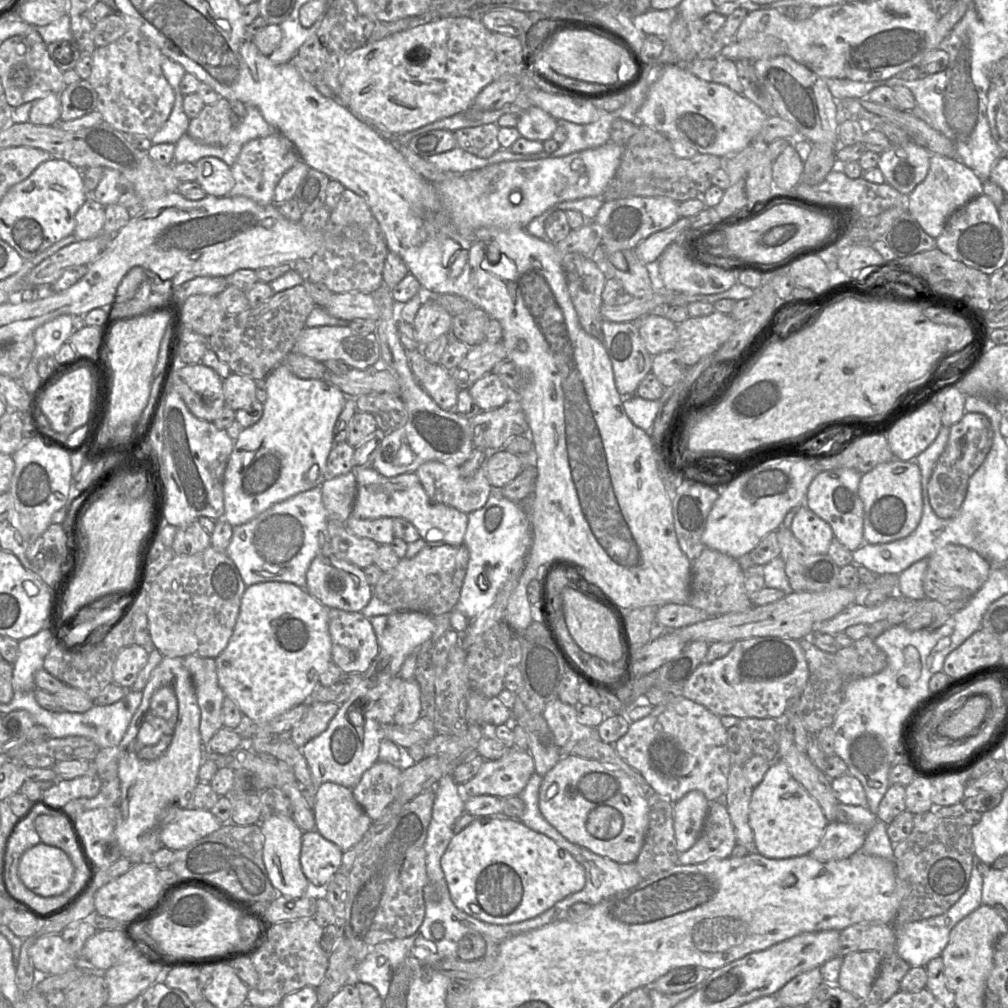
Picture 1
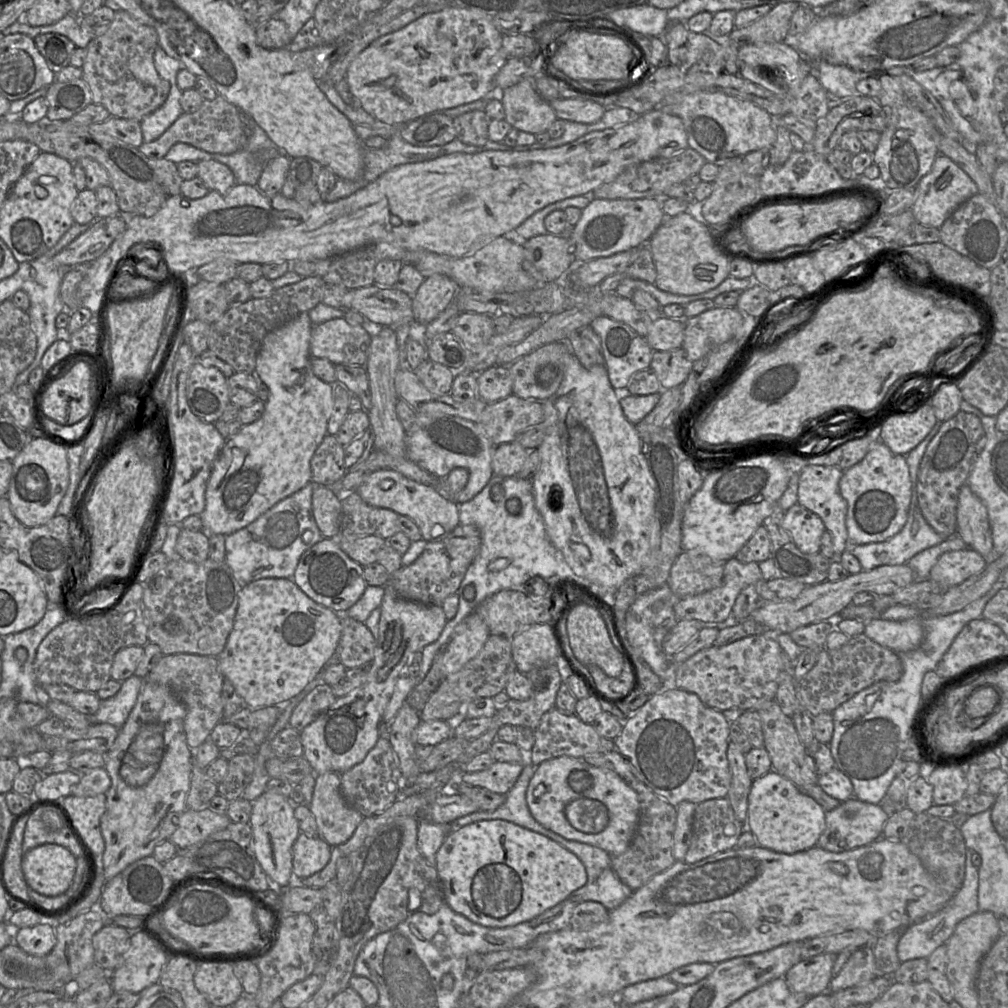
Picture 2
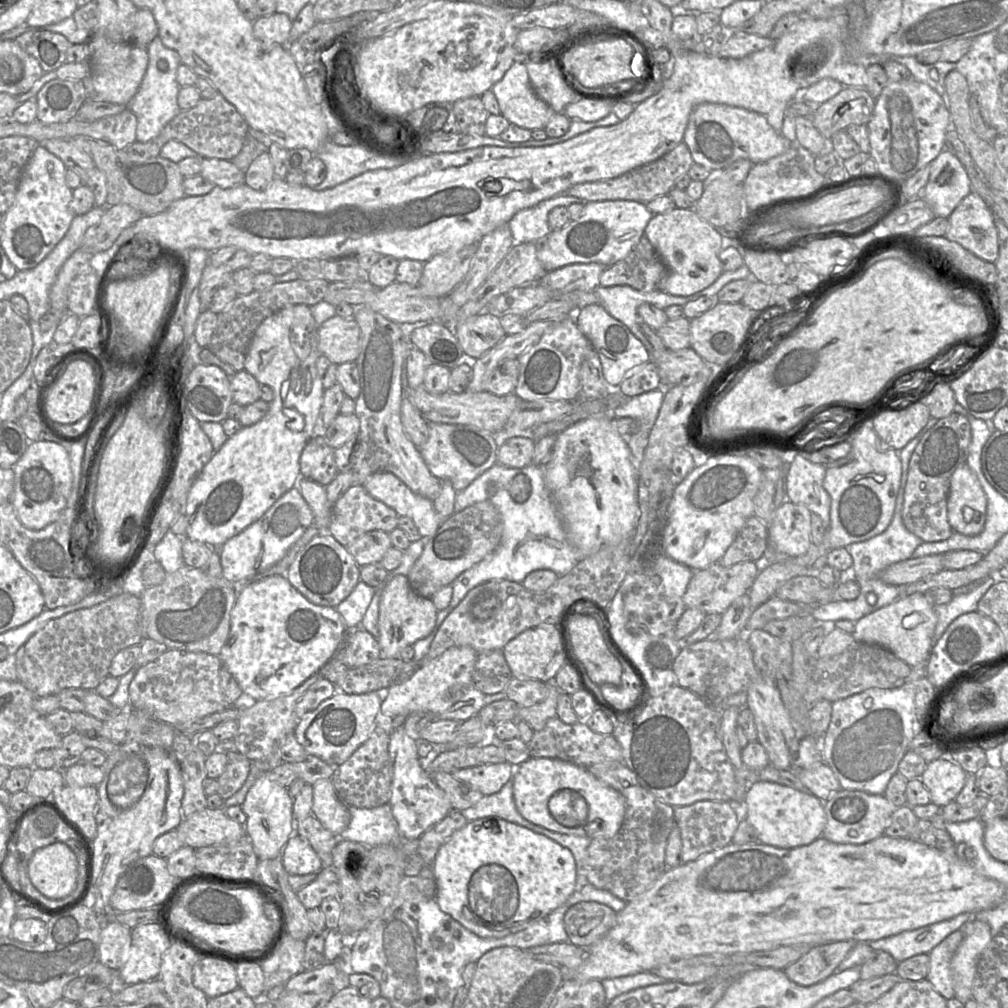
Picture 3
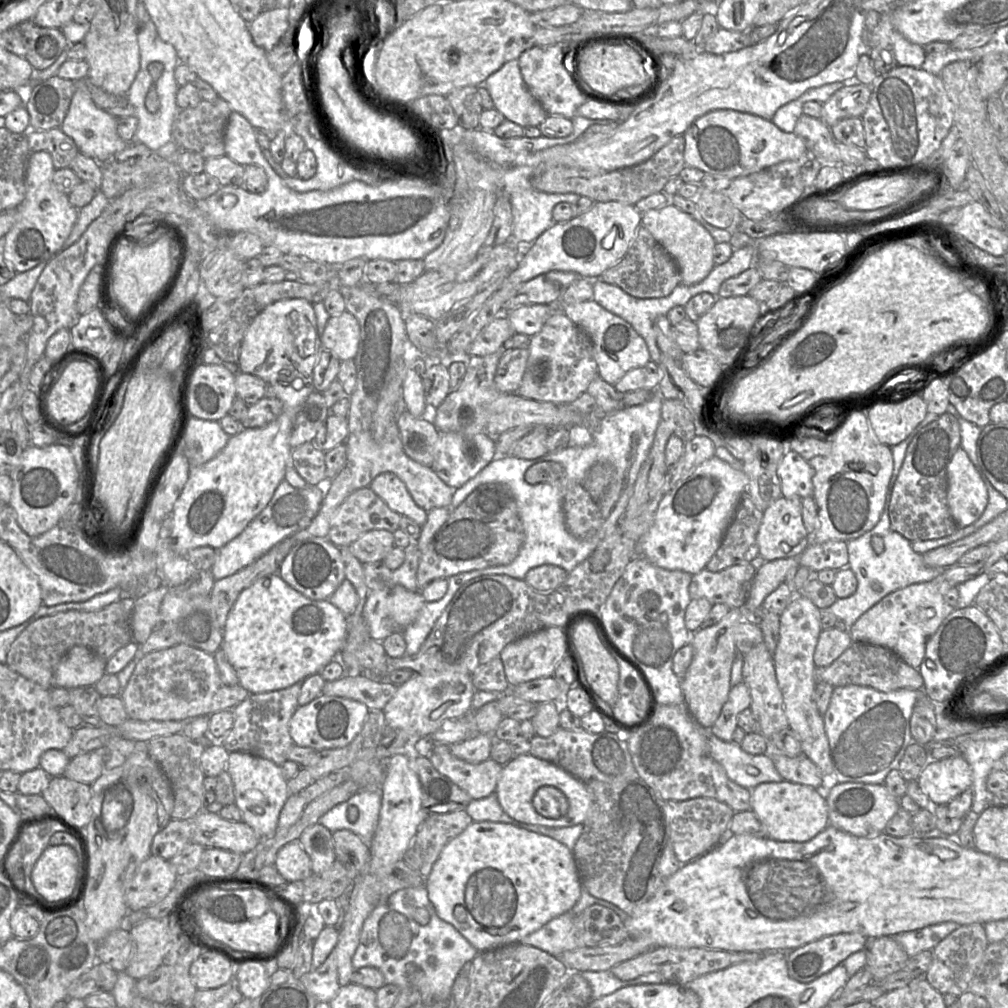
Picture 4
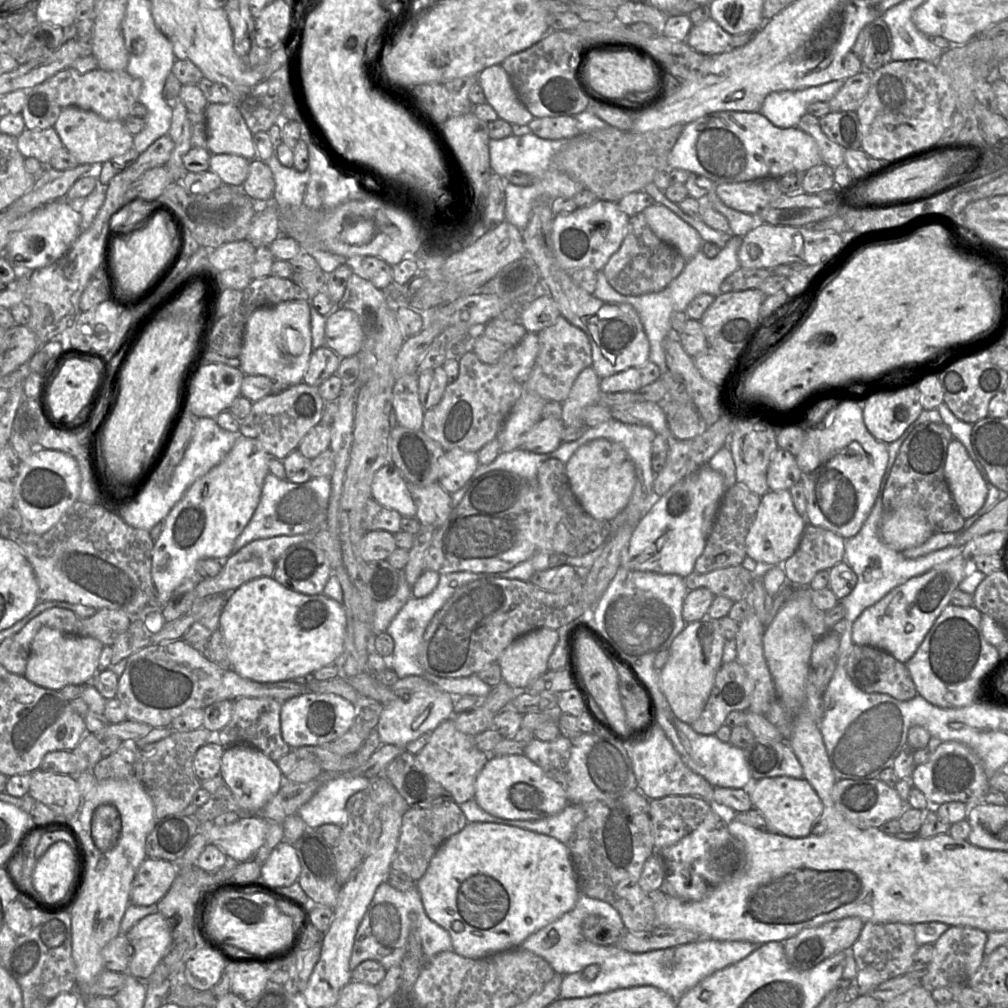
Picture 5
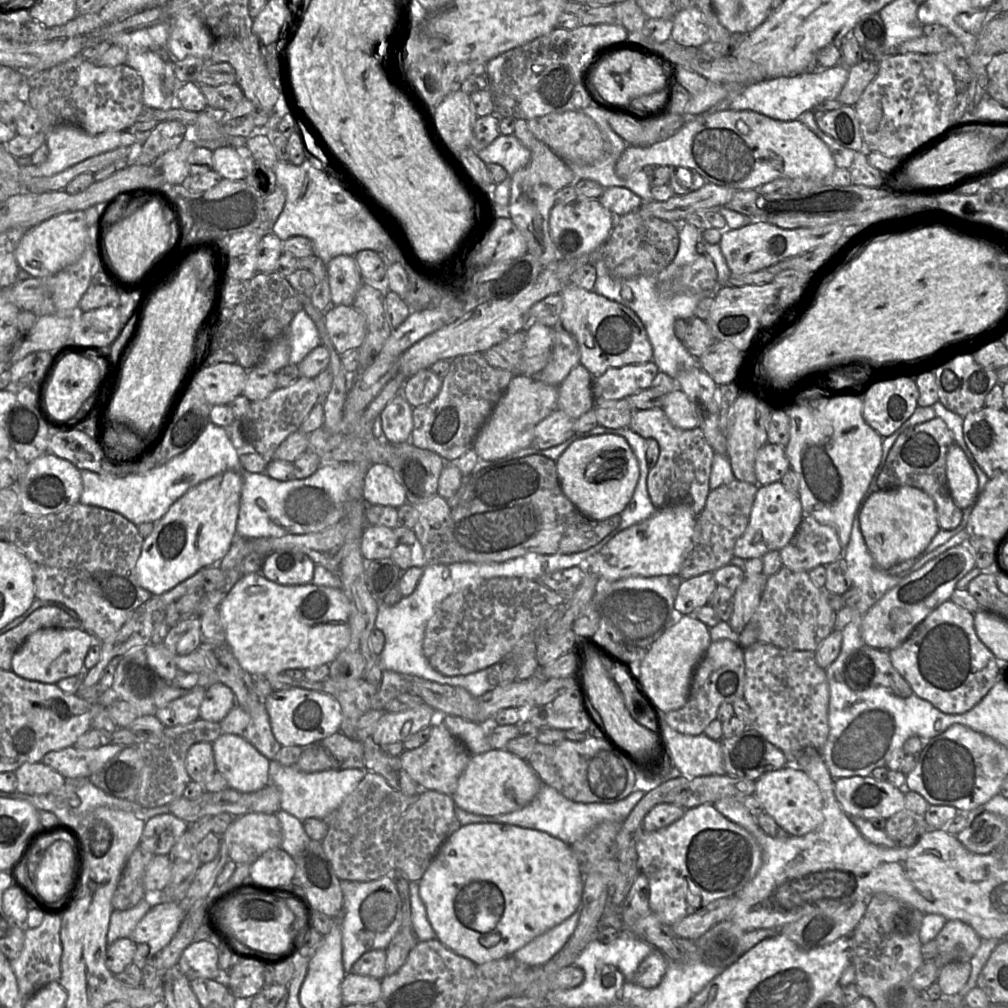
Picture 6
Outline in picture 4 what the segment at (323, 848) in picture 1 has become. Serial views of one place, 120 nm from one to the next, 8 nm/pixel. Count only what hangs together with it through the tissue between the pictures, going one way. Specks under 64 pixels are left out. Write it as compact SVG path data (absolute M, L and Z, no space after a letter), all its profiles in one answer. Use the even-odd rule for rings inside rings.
M299 840L284 845L277 853L274 867L287 882L303 882L311 874L311 861Z

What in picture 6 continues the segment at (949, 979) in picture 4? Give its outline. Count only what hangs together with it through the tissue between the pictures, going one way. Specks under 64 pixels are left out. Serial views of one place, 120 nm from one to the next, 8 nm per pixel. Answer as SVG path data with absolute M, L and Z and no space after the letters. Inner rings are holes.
M957 919L947 920L935 940L938 951L933 961L939 968L952 961L970 960L982 942L969 924Z

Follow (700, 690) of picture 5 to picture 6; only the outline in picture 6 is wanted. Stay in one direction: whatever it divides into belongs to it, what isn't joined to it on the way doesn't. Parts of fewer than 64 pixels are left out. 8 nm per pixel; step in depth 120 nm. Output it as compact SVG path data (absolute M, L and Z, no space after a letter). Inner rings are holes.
M693 615L678 617L674 625L652 644L638 666L644 690L663 713L678 710L686 703L694 670L712 642L709 630Z

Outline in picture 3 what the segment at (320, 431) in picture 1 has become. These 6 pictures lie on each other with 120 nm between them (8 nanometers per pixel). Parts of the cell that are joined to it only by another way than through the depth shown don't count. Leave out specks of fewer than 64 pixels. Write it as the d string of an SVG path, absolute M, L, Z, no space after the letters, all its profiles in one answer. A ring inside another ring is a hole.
M287 306L259 325L249 346L244 370L253 375L260 385L269 386L274 392L274 399L269 403L268 412L259 422L242 427L240 431L228 437L193 483L185 507L188 539L219 549L229 539L260 519L284 493L297 487L301 477L300 456L313 437L325 391L316 369L319 355L318 325L310 306Z

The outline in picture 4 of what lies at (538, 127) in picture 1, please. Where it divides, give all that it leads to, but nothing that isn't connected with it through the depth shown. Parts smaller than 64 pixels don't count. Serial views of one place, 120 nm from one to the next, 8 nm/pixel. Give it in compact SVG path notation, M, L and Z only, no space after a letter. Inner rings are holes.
M518 59L504 63L487 77L483 85L494 102L494 108L507 120L523 127L538 127L546 119L547 112L523 80Z

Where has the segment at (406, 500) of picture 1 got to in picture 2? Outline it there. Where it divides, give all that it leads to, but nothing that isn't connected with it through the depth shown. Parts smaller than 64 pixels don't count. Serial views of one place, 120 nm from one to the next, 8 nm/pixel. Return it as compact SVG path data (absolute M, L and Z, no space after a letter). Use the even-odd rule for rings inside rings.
M391 469L370 473L357 488L357 492L371 506L390 509L412 519L426 542L442 540L460 524L459 505L456 502L443 497L434 485L417 483Z

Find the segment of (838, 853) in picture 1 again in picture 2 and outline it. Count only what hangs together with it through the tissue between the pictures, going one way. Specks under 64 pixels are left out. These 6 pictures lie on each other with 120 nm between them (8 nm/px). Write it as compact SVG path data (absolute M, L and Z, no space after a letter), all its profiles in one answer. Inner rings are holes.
M852 797L826 812L825 829L816 846L836 853L866 846L882 837L883 827L888 817L889 815L880 804L872 804Z

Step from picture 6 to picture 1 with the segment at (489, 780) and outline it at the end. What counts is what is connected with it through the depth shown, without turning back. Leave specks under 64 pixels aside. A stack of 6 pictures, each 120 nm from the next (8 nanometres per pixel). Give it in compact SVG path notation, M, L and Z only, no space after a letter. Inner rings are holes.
M574 754L563 756L542 778L539 810L543 817L569 842L618 863L637 859L649 826L649 807L636 783L623 771Z

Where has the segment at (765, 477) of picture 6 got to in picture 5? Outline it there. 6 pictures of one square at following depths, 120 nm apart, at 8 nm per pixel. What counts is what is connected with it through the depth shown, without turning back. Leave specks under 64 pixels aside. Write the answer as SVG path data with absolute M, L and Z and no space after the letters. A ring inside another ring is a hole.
M778 448L772 455L767 469L767 484L771 491L789 490L801 481L801 471L796 456Z

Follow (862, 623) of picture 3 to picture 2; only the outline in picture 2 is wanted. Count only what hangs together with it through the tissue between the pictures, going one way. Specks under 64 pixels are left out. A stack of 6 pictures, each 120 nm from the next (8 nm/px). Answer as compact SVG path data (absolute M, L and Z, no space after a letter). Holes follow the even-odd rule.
M872 619L865 622L864 634L881 646L897 653L917 649L925 637L924 628L918 619L903 621Z

